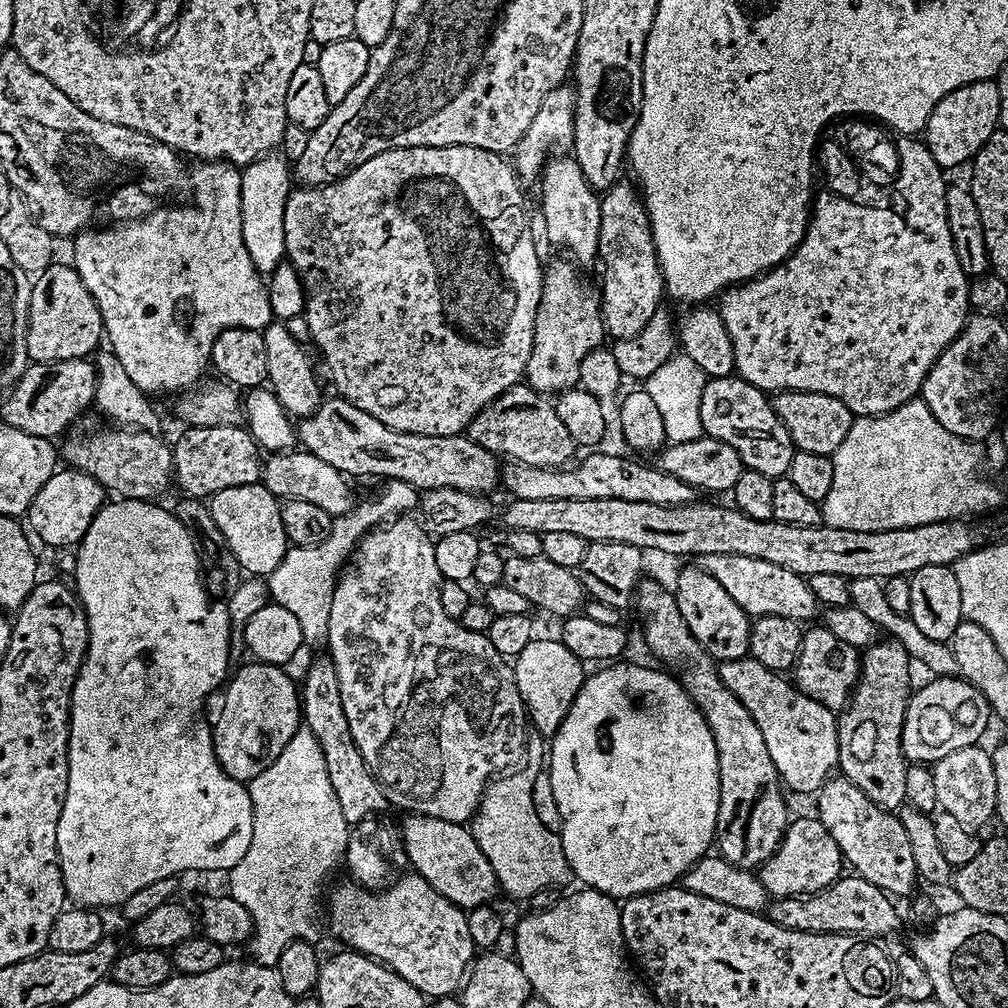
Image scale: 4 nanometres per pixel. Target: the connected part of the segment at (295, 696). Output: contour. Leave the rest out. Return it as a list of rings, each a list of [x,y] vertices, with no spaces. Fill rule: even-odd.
[[[251,663],[242,665],[236,677],[234,672],[227,681],[223,689],[224,705],[212,724],[214,754],[227,776],[241,782],[251,782],[279,754],[297,731],[302,716],[302,696],[297,681],[295,684],[281,665]]]

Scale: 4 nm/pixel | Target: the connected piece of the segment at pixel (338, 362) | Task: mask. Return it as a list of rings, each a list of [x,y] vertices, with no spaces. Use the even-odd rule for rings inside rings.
[[[455,144],[445,148],[389,148],[388,151],[370,158],[366,162],[357,164],[352,171],[341,176],[339,180],[323,186],[300,186],[289,195],[284,211],[284,225],[286,226],[286,246],[284,247],[287,259],[300,276],[300,283],[304,285],[306,293],[304,297],[304,310],[302,320],[308,323],[308,332],[312,335],[314,343],[320,347],[328,368],[332,371],[332,380],[343,399],[349,400],[354,406],[366,410],[378,422],[382,422],[387,428],[396,432],[409,432],[410,434],[422,434],[423,436],[459,436],[467,429],[468,423],[473,420],[485,406],[494,398],[498,398],[508,388],[521,383],[525,375],[530,350],[532,349],[532,326],[536,317],[536,307],[540,304],[540,285],[542,283],[542,262],[535,254],[534,241],[531,238],[531,226],[529,224],[529,213],[524,212],[524,196],[520,193],[521,181],[518,179],[513,165],[508,164],[499,152],[487,152],[481,148],[471,148]]]

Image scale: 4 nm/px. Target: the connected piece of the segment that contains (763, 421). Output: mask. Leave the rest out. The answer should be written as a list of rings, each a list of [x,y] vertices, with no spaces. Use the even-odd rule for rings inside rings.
[[[735,375],[709,379],[702,390],[700,421],[704,427],[703,435],[712,436],[738,450],[745,469],[753,468],[773,478],[787,473],[794,451],[792,439],[772,409],[771,399],[753,384]]]

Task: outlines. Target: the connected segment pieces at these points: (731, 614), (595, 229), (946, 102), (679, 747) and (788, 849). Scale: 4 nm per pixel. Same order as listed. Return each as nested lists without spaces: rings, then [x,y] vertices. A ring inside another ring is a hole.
[[[707,567],[682,569],[676,576],[674,595],[678,606],[682,610],[682,616],[686,618],[686,622],[690,626],[690,630],[696,635],[696,639],[699,640],[700,644],[707,649],[710,656],[717,661],[723,662],[725,660],[741,659],[748,652],[750,617],[748,613],[742,610],[742,606],[738,606],[738,602],[734,602],[734,598],[726,590],[726,586],[722,586],[722,582],[708,572]]]
[[[568,154],[549,159],[540,174],[540,204],[538,210],[545,215],[546,231],[553,245],[568,248],[567,255],[580,266],[595,261],[600,247],[600,202],[601,197],[588,184],[588,179]]]
[[[995,79],[975,80],[958,86],[958,90],[950,90],[950,94],[946,94],[936,103],[924,127],[922,140],[930,150],[930,154],[934,154],[934,162],[938,162],[940,169],[949,170],[948,168],[956,168],[959,164],[967,165],[971,162],[978,154],[980,147],[986,142],[986,138],[990,138],[990,134],[997,131],[999,122],[1000,95]]]
[[[609,663],[601,667],[604,668],[601,672],[596,672],[593,676],[591,673],[585,679],[564,721],[560,723],[556,733],[550,737],[552,749],[548,752],[548,765],[546,765],[550,786],[554,786],[554,802],[558,802],[560,811],[558,835],[562,842],[562,850],[568,859],[571,875],[577,876],[581,880],[579,882],[581,885],[596,888],[599,892],[605,892],[607,896],[613,898],[642,895],[644,892],[656,892],[659,888],[675,885],[691,868],[693,862],[713,847],[716,835],[716,815],[720,801],[718,754],[714,746],[712,731],[705,722],[704,716],[696,709],[691,696],[684,691],[679,679],[673,678],[667,671],[659,672],[656,668],[620,663]]]
[[[796,817],[789,823],[784,837],[769,859],[759,867],[758,875],[769,895],[779,898],[800,892],[816,892],[839,879],[844,859],[836,840],[819,817]]]

